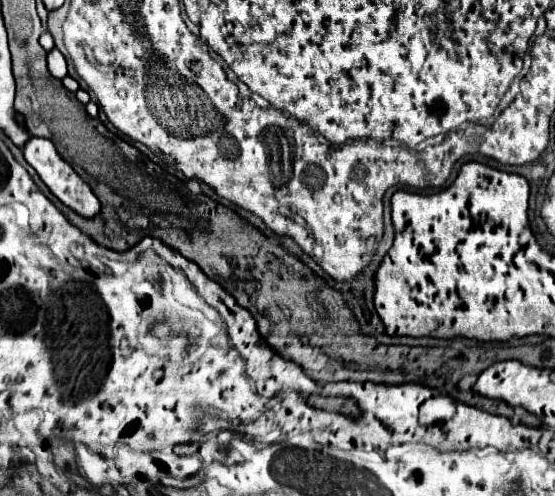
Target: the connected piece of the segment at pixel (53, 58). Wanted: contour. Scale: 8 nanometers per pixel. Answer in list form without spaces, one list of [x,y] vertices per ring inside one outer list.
[[[53,49],[47,55],[47,67],[49,67],[49,73],[57,79],[63,79],[67,75],[67,63],[65,63],[65,57],[59,53],[59,49]]]

